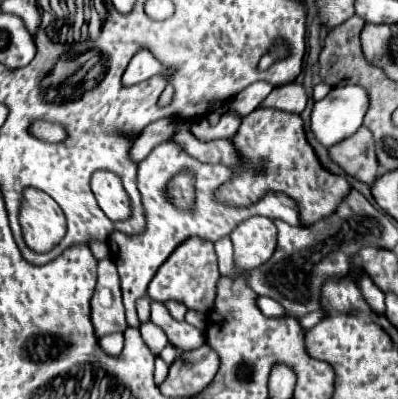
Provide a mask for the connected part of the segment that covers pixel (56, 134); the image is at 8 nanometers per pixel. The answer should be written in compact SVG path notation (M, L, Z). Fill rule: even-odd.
M34 124L32 132L42 138L42 140L48 140L48 142L60 142L62 138L66 138L66 132L62 126L58 124Z

